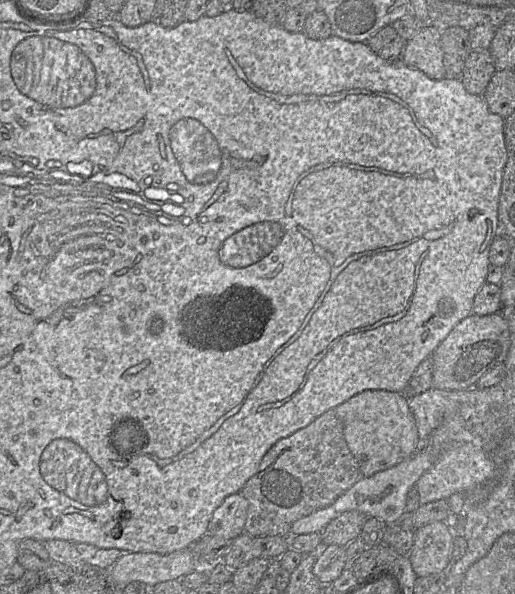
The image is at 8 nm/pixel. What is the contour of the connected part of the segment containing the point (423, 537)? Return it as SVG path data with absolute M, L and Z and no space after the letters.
M433 522L414 531L414 544L408 557L417 577L448 570L454 538L452 522Z

